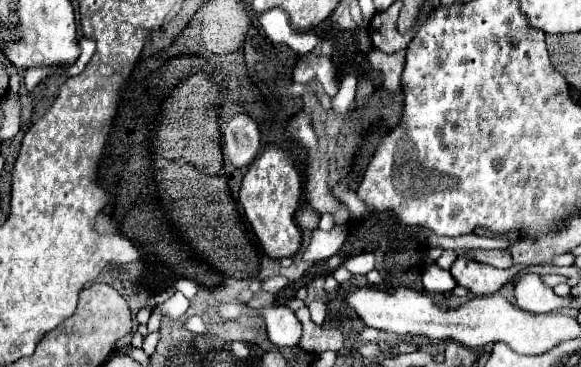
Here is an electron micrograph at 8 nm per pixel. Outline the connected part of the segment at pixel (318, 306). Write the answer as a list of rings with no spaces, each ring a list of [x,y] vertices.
[[[312,301],[312,303],[308,305],[308,309],[310,309],[312,321],[314,321],[316,325],[322,325],[322,323],[326,321],[326,303],[324,303],[324,301]]]

